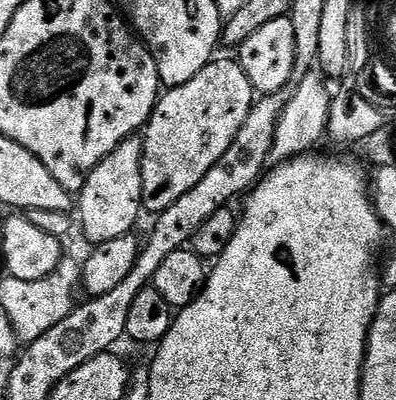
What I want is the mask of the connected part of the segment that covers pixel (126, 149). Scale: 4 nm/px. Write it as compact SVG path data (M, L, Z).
M133 136L122 140L122 144L118 144L118 148L114 148L114 152L110 152L110 156L106 156L98 163L91 172L88 173L88 179L83 188L78 192L78 210L80 206L80 222L78 218L78 226L84 229L86 237L92 241L92 244L99 244L101 242L109 242L110 240L118 240L118 236L126 236L133 233L137 228L136 221L139 220L140 214L142 215L142 156L144 155L144 143L139 137Z

